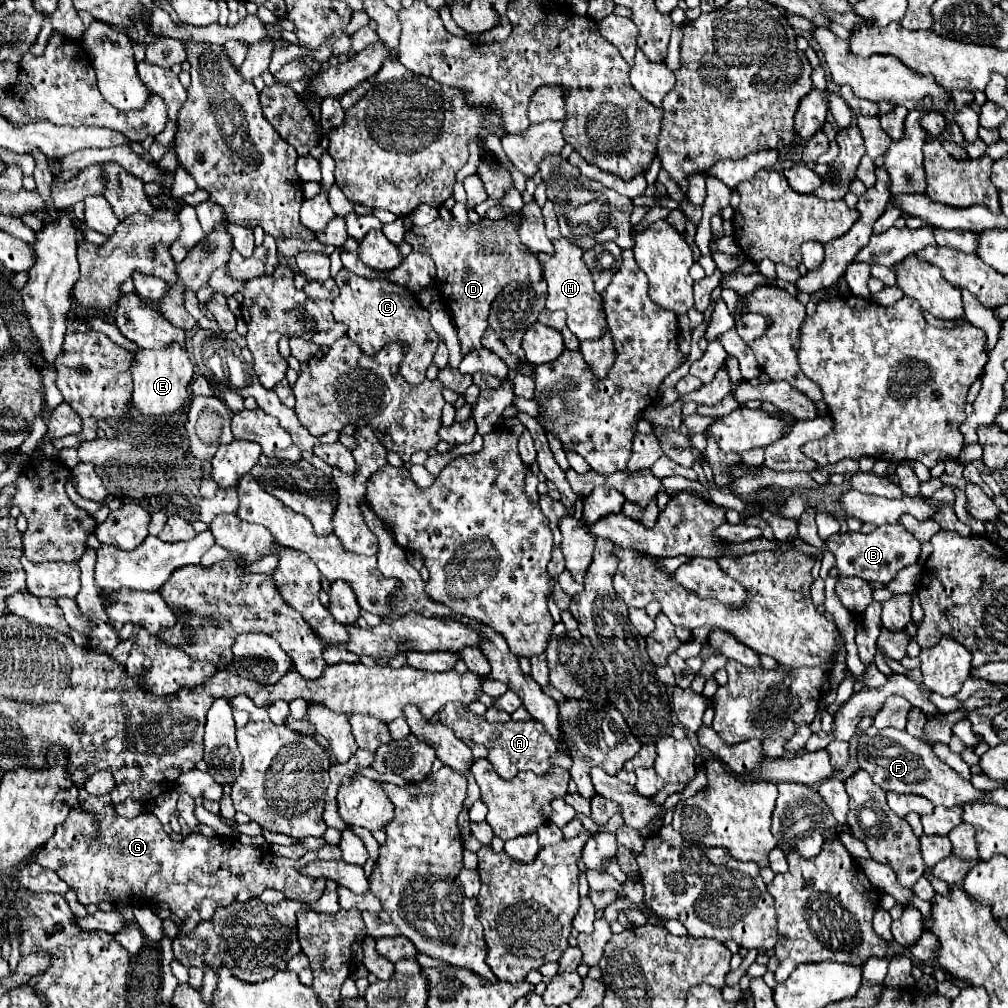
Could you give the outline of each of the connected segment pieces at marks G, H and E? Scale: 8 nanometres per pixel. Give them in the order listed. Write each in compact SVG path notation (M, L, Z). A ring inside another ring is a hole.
M80 789L80 807L90 813L98 813L98 825L94 827L88 821L88 815L82 809L72 811L68 819L56 827L56 833L44 847L36 853L36 861L52 869L64 879L70 887L76 889L78 901L82 905L90 903L100 903L100 901L110 901L114 905L156 905L156 903L166 903L170 911L180 919L178 931L180 935L186 935L196 927L196 923L204 919L212 919L214 911L218 907L226 907L234 901L250 901L258 897L264 889L276 889L282 891L288 899L304 901L304 903L314 903L320 899L324 893L326 879L312 879L300 871L300 867L306 867L314 859L340 859L340 847L338 845L324 845L318 851L306 853L300 859L286 859L282 855L276 855L270 847L252 847L252 845L242 845L234 837L224 837L224 835L214 835L214 837L204 837L202 833L190 833L186 841L176 843L170 839L170 835L162 829L162 823L152 815L144 813L134 819L124 819L114 813L114 805L108 799L108 795L94 797L86 791Z
M564 237L558 241L552 241L552 245L554 245L554 255L546 255L546 253L536 255L544 267L542 279L548 283L546 309L548 311L556 311L556 309L566 311L566 315L568 315L566 325L580 341L598 339L602 335L602 331L608 329L608 325L606 325L606 317L602 313L602 297L592 287L592 277L582 259L582 249Z
M168 347L164 351L140 351L136 363L132 365L134 379L134 407L144 419L156 419L162 415L172 415L184 409L188 403L188 385L194 379L194 365L182 347Z

